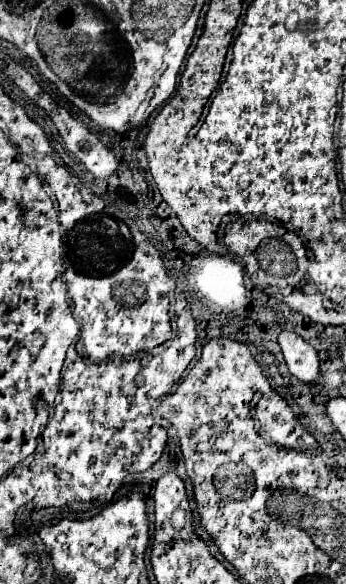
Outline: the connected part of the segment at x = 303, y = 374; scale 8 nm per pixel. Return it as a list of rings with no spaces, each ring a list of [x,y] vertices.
[[[283,331],[279,335],[279,345],[291,375],[295,375],[303,383],[319,381],[319,357],[307,341],[303,341],[297,333]]]

